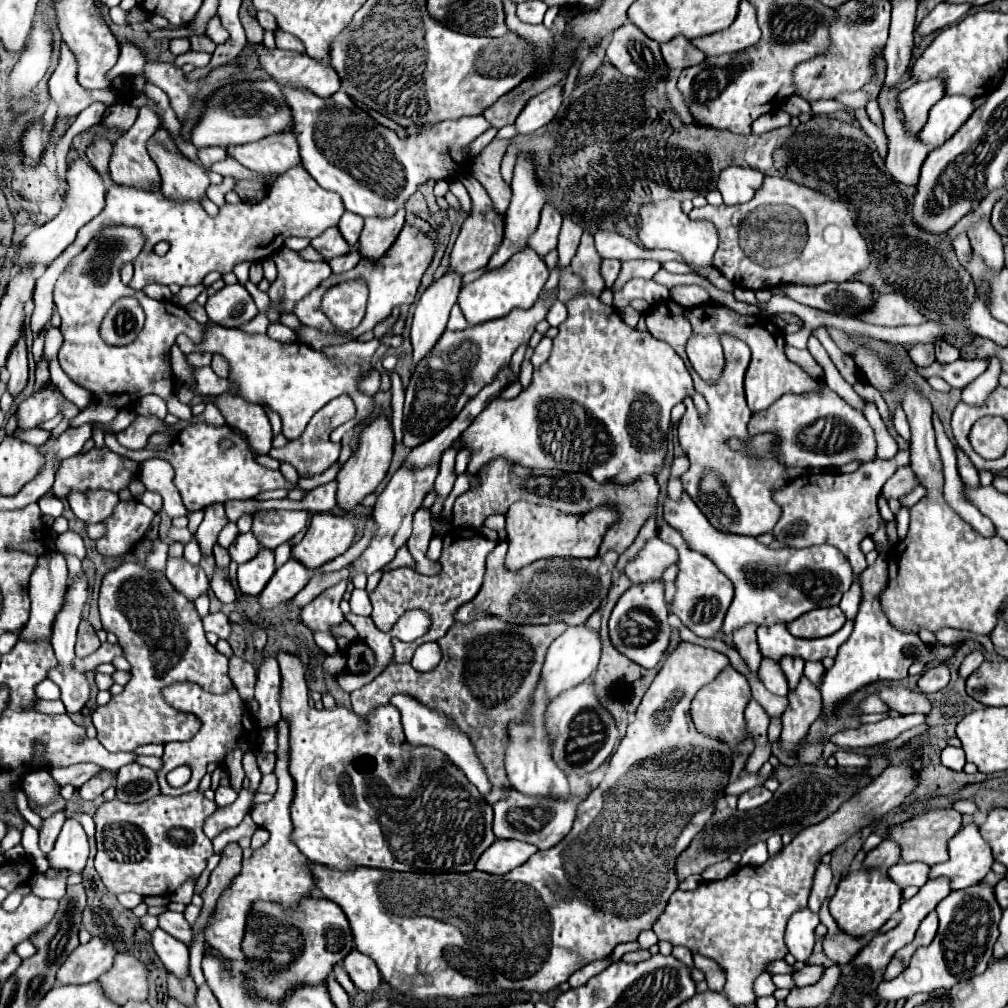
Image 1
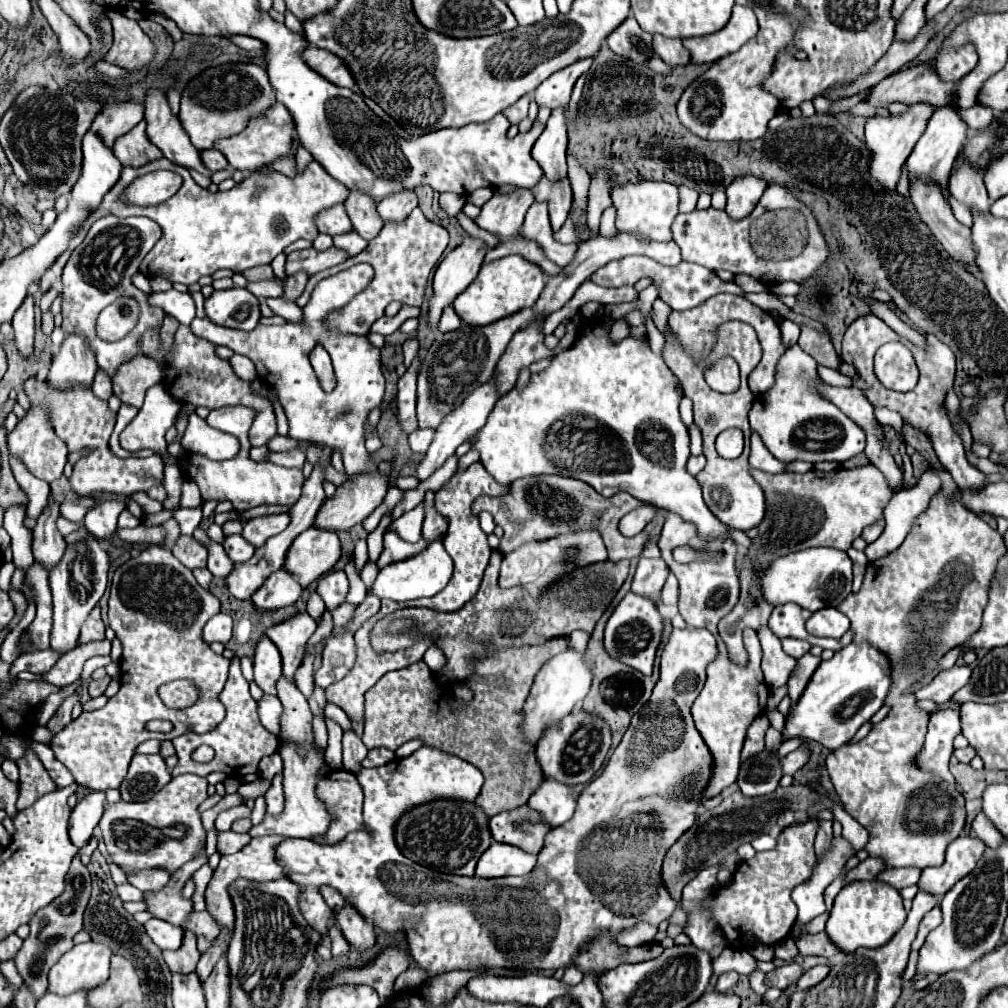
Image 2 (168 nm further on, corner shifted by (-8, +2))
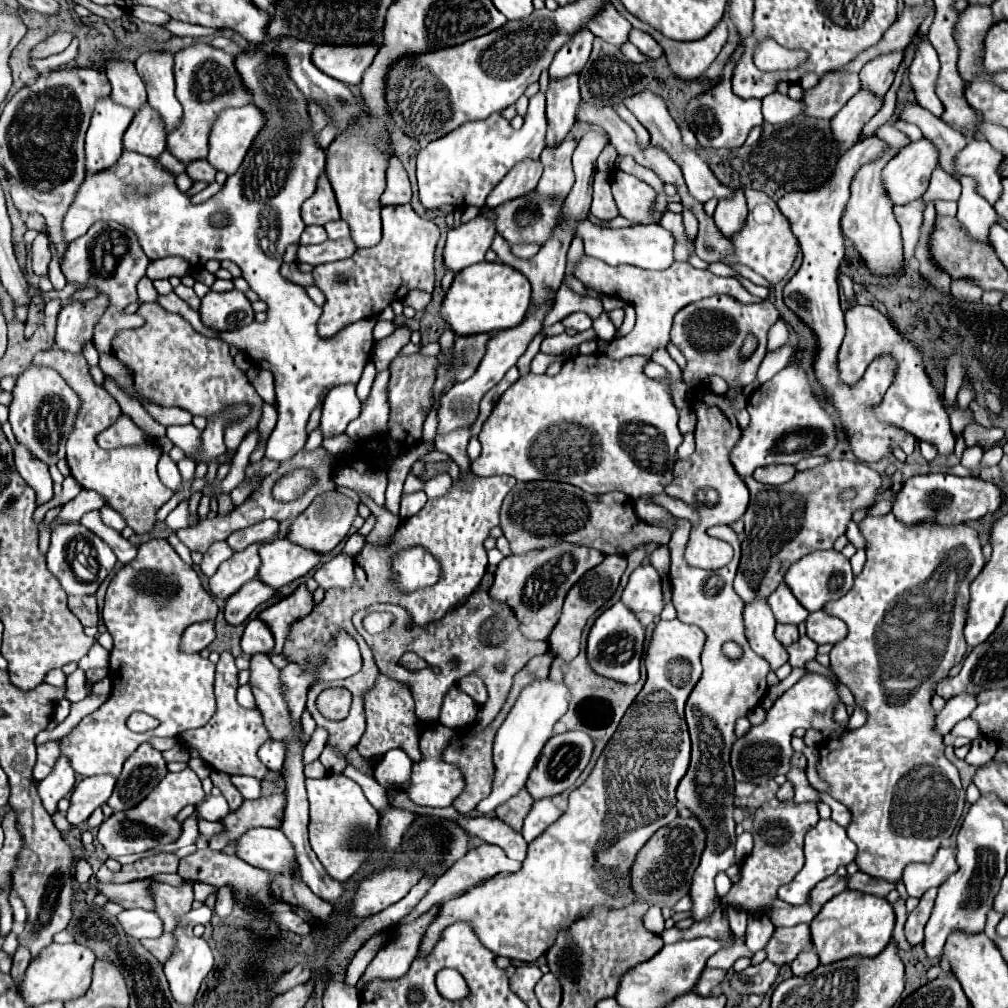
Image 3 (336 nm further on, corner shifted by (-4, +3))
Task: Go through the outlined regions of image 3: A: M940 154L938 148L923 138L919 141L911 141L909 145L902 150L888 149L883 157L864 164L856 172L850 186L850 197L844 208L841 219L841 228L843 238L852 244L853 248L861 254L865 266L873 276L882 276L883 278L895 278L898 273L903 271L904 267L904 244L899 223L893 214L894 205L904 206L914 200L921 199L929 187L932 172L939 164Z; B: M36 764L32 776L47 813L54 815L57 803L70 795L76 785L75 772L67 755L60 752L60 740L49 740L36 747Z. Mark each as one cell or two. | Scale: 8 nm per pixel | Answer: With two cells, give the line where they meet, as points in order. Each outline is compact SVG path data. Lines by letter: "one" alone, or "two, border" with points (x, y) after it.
A: two, border (900, 150), (881, 170), (882, 188), (894, 204)
B: two, border (61, 753), (48, 773), (36, 781)

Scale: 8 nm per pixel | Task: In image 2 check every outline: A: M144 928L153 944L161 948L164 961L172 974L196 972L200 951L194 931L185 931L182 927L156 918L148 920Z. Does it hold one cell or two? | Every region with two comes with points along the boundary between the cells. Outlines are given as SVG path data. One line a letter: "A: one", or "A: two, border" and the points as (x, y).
A: two, border (185, 931), (182, 936), (182, 943), (178, 948), (162, 951)

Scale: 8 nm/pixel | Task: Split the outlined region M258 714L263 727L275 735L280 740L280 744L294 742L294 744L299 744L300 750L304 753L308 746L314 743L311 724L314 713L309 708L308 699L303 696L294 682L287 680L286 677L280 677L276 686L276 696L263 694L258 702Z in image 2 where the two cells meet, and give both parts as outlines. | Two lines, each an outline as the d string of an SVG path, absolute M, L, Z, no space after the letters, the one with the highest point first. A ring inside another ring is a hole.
M280 677L276 686L276 696L283 704L283 714L280 718L280 744L294 742L299 744L300 750L304 753L308 746L314 743L312 719L314 713L309 708L308 699L295 686L294 682Z
M263 694L262 699L258 702L258 714L265 729L268 729L269 733L275 735L278 738L280 734L280 718L283 714L283 704L277 696L271 696Z

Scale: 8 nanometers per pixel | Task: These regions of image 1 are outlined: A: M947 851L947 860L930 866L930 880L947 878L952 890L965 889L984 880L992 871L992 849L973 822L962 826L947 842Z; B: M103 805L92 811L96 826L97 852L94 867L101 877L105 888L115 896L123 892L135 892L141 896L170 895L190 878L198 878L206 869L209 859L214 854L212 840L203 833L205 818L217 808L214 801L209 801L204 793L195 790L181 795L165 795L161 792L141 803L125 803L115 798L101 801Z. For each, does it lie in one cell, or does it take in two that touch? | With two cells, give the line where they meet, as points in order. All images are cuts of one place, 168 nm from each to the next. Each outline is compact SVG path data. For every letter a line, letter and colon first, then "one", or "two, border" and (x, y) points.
A: one
B: one

